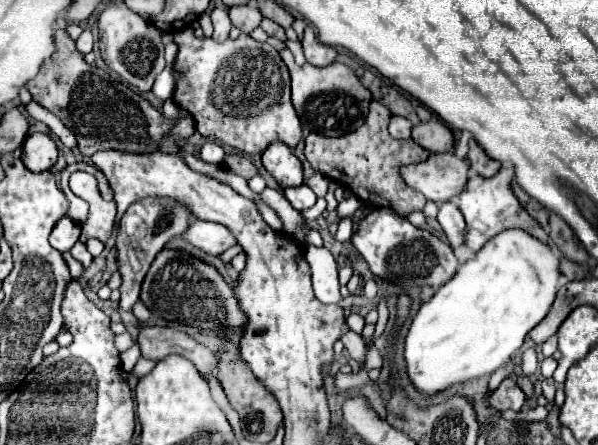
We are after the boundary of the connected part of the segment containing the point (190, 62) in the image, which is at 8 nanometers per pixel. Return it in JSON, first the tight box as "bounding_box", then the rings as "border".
{"bounding_box":[172,27,302,155],"border":[[[190,27],[174,33],[174,43],[178,45],[178,57],[174,61],[176,87],[172,99],[180,109],[186,109],[194,117],[200,135],[218,139],[246,155],[262,153],[272,141],[282,141],[290,149],[298,145],[302,139],[302,125],[290,101],[290,75],[274,47],[258,43],[244,33],[236,41],[226,39],[224,43],[214,43],[214,39],[198,39]]]}

